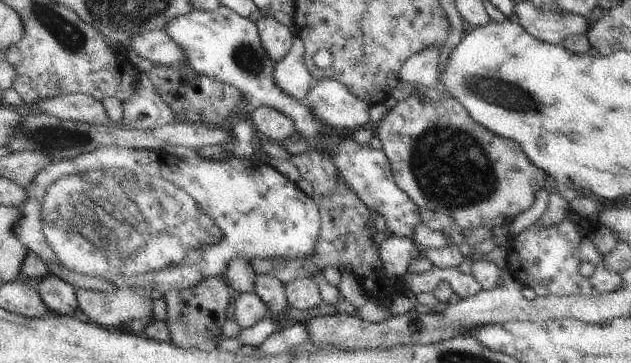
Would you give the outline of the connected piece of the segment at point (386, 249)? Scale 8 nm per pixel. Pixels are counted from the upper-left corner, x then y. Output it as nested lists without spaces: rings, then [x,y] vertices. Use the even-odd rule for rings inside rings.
[[[388,234],[380,244],[381,260],[387,278],[401,278],[406,273],[413,250],[415,250],[415,243],[411,235]]]

